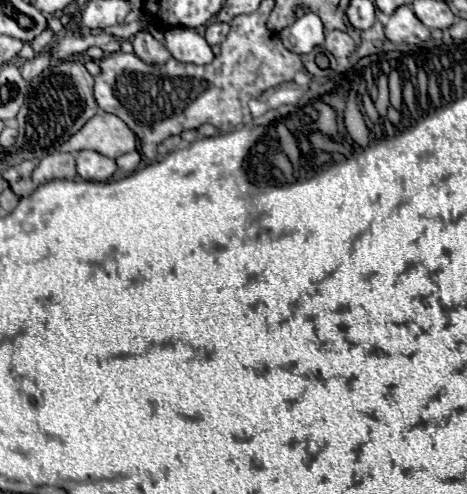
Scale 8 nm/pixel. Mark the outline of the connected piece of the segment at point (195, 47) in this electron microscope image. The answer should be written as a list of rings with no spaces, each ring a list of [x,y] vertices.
[[[186,26],[166,28],[166,48],[180,62],[192,64],[210,64],[214,60],[212,48],[204,36]]]

